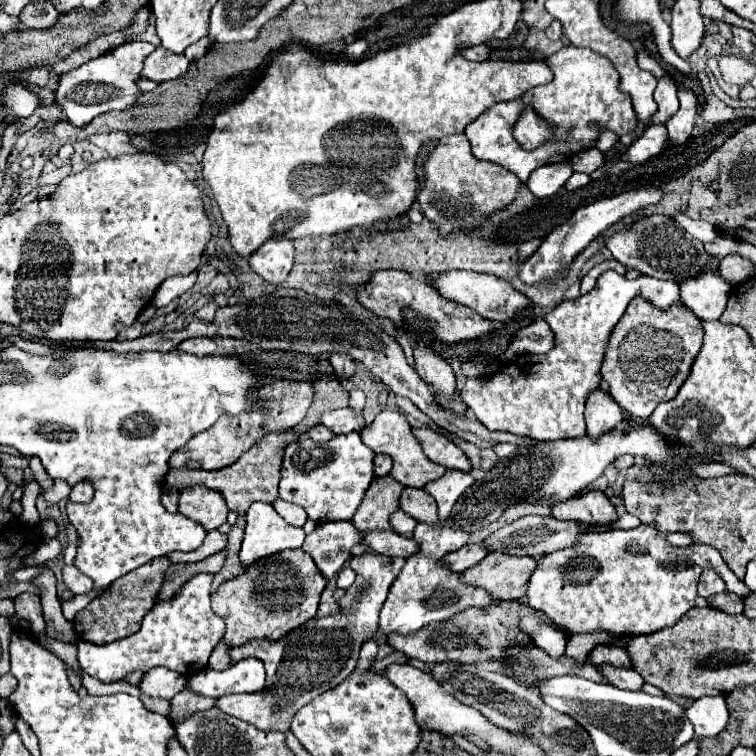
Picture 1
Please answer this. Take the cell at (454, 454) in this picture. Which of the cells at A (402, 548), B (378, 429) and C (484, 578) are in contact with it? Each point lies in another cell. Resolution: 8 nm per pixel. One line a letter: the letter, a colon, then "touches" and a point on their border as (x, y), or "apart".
A: apart
B: touches (424, 451)
C: apart

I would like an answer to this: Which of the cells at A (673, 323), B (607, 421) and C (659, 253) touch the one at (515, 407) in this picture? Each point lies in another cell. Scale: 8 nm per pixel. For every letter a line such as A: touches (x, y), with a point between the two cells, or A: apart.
A: touches (620, 319)
B: touches (585, 408)
C: touches (661, 279)

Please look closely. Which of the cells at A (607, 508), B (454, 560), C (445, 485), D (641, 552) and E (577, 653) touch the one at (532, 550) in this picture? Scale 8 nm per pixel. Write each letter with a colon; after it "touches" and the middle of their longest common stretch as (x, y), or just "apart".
A: touches (570, 520)
B: touches (485, 546)
C: apart
D: touches (563, 548)
E: apart

